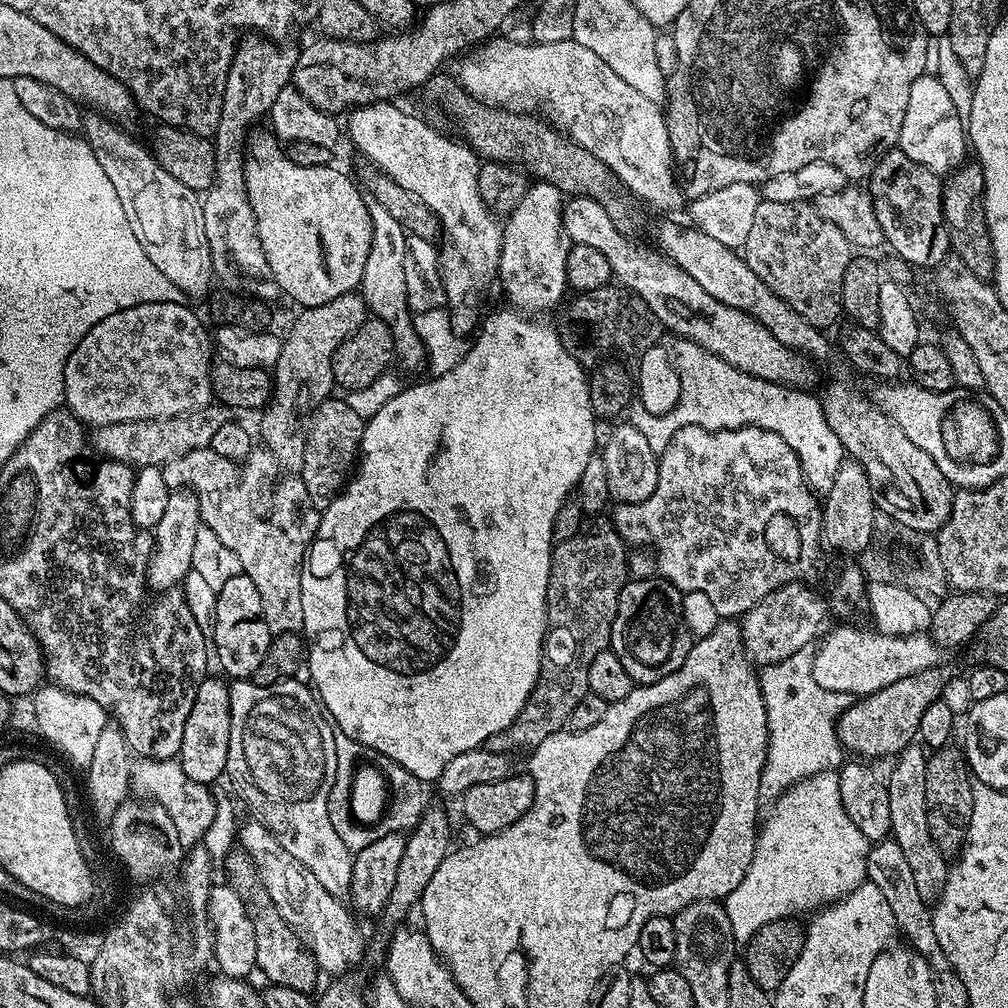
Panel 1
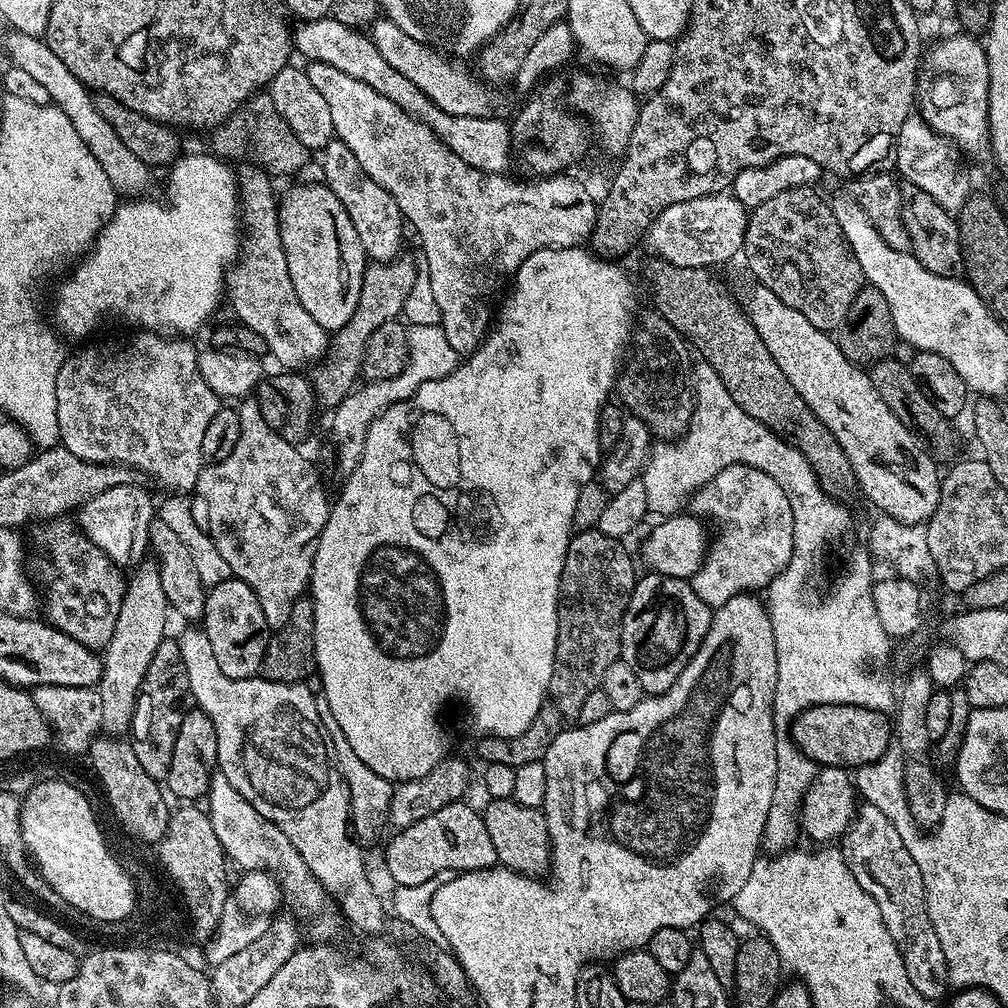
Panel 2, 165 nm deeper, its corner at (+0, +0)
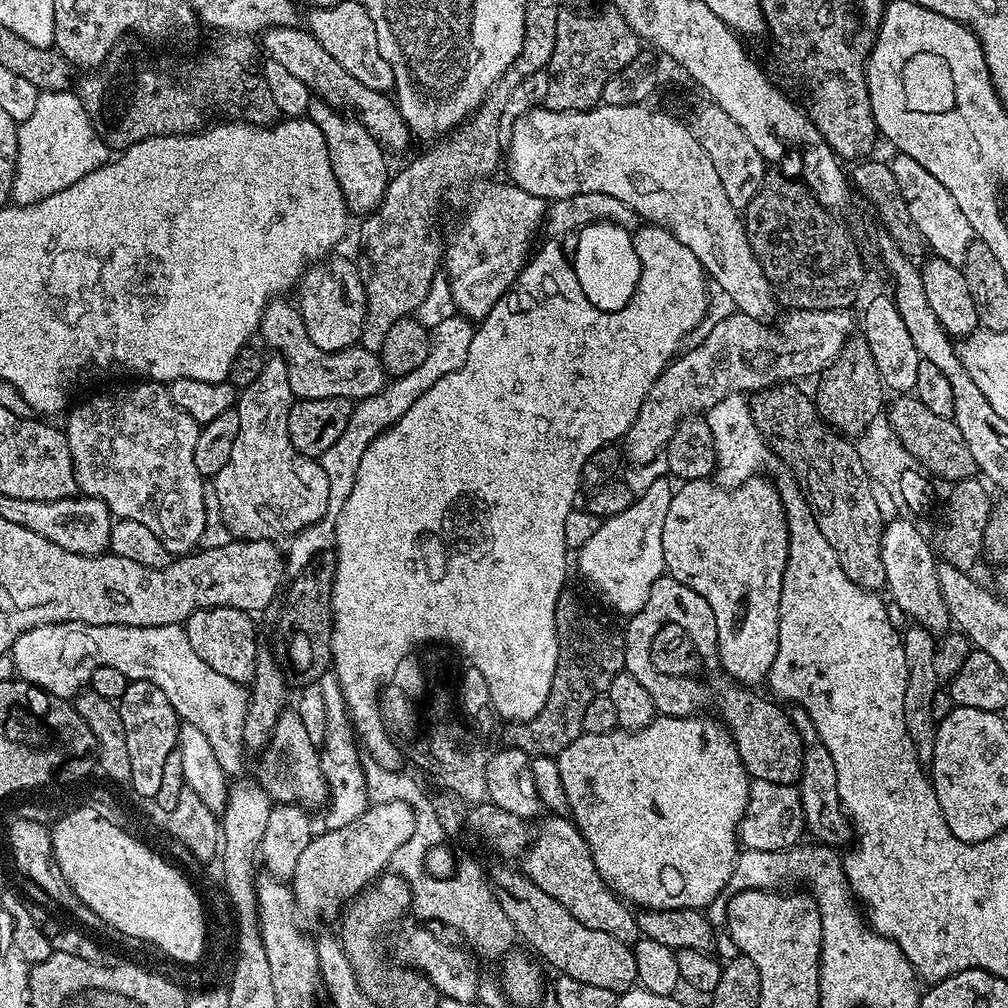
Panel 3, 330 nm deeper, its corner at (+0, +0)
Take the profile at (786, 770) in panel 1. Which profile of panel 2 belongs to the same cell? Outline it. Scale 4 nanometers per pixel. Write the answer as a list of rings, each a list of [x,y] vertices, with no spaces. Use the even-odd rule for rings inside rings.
[[[809,699],[807,702],[786,702],[772,707],[772,717],[776,723],[776,753],[778,754],[778,774],[774,786],[774,802],[770,802],[770,813],[766,818],[764,837],[761,849],[767,855],[780,855],[789,851],[798,836],[800,836],[799,810],[804,802],[808,788],[816,780],[818,765],[815,764],[802,749],[792,741],[790,729],[797,716],[807,708],[813,708],[816,703]]]

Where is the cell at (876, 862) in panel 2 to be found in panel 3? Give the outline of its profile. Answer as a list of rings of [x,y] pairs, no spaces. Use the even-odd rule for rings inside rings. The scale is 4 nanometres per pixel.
[[[793,707],[790,715],[792,725],[798,730],[798,734],[805,743],[798,787],[802,798],[802,810],[804,811],[804,822],[807,831],[809,833],[813,832],[816,835],[813,837],[821,844],[841,846],[840,844],[845,843],[844,845],[847,845],[849,843],[848,835],[851,837],[854,829],[848,817],[844,815],[844,809],[840,807],[834,758],[830,758],[830,750],[826,750],[826,746],[818,739],[814,722],[810,718],[810,714],[806,714],[804,708]]]

